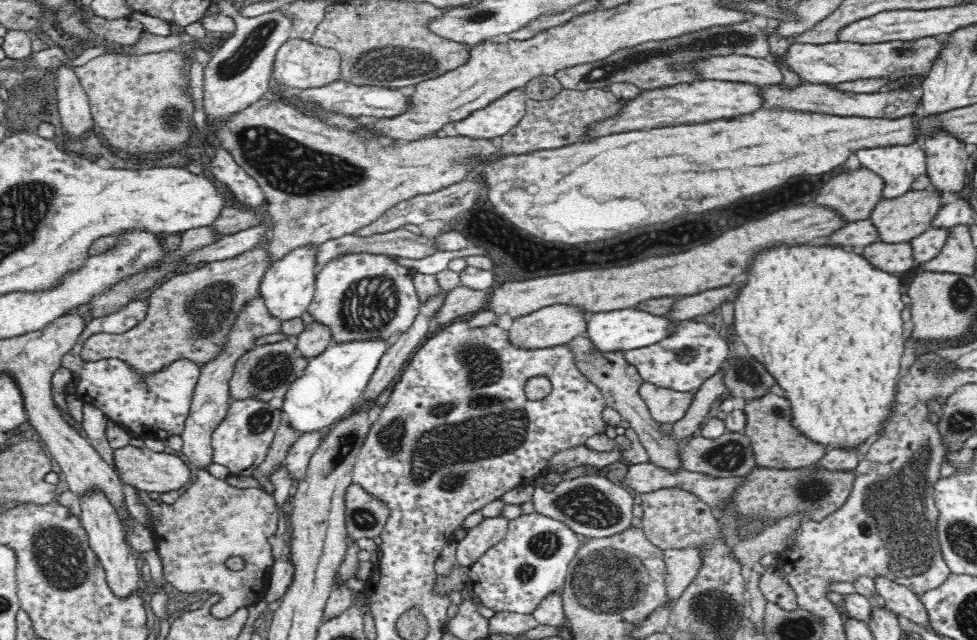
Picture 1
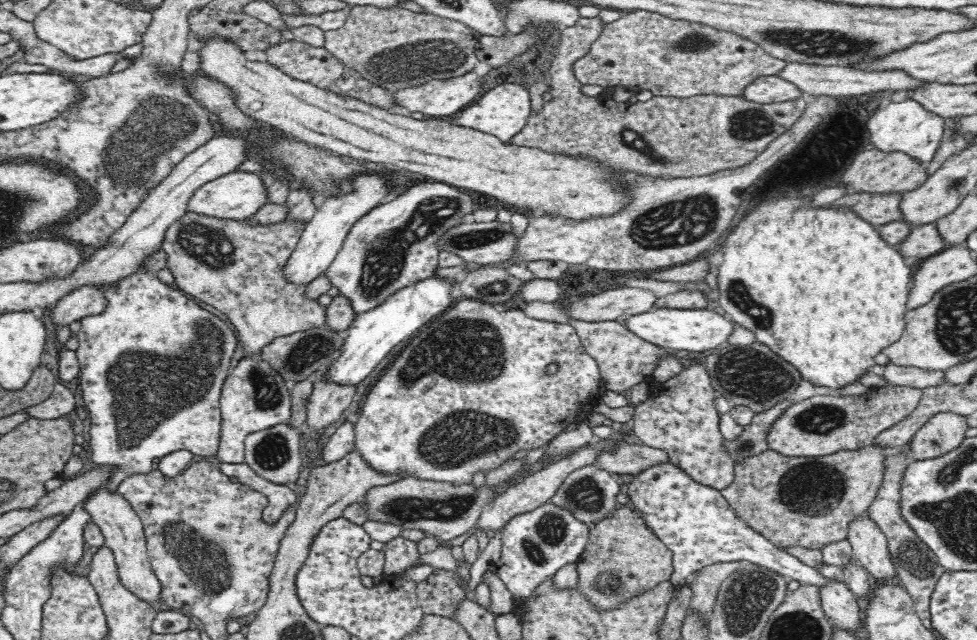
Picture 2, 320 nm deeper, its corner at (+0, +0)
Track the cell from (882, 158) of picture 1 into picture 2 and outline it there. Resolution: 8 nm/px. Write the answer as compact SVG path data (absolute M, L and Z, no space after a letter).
M911 98L901 102L890 100L885 106L874 109L874 114L868 120L868 132L878 151L906 153L915 160L929 164L946 136L948 123L948 120L942 119L936 112L926 110L919 102Z

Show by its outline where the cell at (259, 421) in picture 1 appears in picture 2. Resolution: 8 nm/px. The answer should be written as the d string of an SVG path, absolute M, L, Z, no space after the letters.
M259 354L244 355L244 358L240 358L238 364L231 368L230 374L226 378L221 390L219 403L222 422L217 458L220 462L226 462L228 464L240 464L245 460L243 449L247 434L262 430L262 428L270 428L270 426L280 424L280 422L288 422L291 418L291 392L286 388L286 383L282 375L278 374L277 370L274 370L272 366L267 364Z

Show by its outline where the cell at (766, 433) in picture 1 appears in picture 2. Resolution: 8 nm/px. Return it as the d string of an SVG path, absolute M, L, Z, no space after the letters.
M886 385L868 388L860 395L843 396L818 392L786 409L767 432L769 448L792 457L821 457L841 450L858 450L875 442L875 438L919 406L922 389Z

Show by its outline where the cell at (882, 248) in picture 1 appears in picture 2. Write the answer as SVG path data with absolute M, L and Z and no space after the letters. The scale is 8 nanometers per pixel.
M935 222L915 226L910 231L908 238L901 244L901 256L912 256L912 258L928 259L930 256L939 254L946 250L949 245L938 232Z

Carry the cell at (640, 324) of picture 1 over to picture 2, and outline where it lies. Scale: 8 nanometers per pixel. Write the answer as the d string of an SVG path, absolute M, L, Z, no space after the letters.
M654 308L642 314L623 318L625 325L639 337L646 339L660 348L678 351L704 352L713 348L724 346L734 332L734 323L727 320L720 313L709 309L680 309L680 308Z

